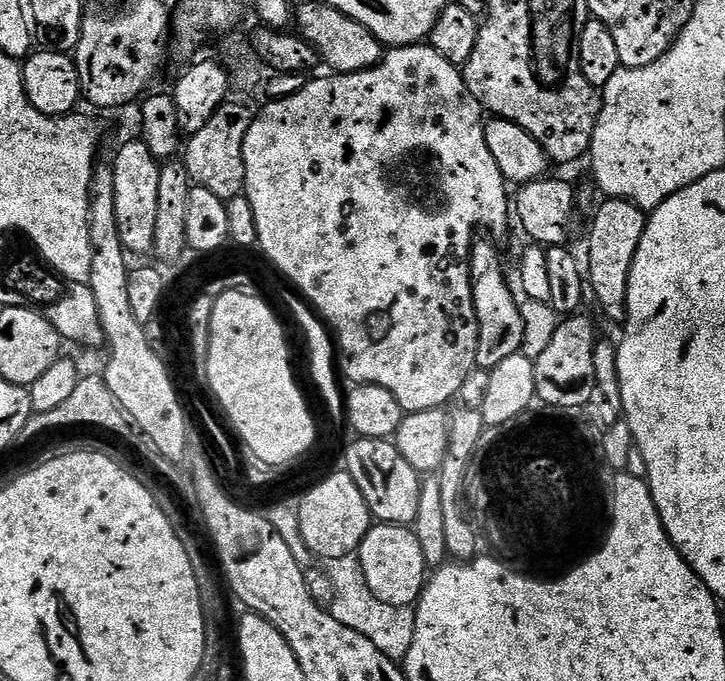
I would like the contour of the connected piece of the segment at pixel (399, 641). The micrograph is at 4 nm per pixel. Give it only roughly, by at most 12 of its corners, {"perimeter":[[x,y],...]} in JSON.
{"perimeter":[[359,553],[329,561],[332,617],[391,660],[414,640],[415,607],[374,598]]}

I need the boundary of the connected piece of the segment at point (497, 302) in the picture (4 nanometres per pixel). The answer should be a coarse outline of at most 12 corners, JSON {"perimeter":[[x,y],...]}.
{"perimeter":[[480,234],[468,269],[478,318],[476,368],[523,346],[521,301],[499,250]]}

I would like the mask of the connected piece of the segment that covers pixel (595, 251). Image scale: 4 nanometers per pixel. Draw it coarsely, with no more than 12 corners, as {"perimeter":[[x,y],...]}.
{"perimeter":[[603,201],[588,236],[586,280],[612,320],[628,310],[645,209]]}

